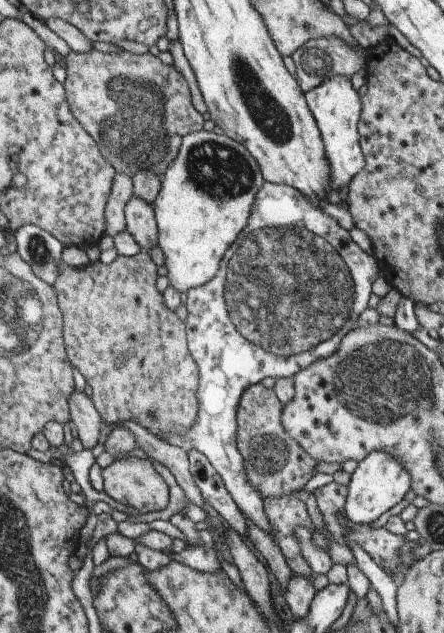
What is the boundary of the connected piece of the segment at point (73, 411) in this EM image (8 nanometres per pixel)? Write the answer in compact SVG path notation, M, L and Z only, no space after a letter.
M74 386L73 392L69 395L69 414L84 449L90 450L98 442L102 421L93 401L87 395L85 391L80 392Z

